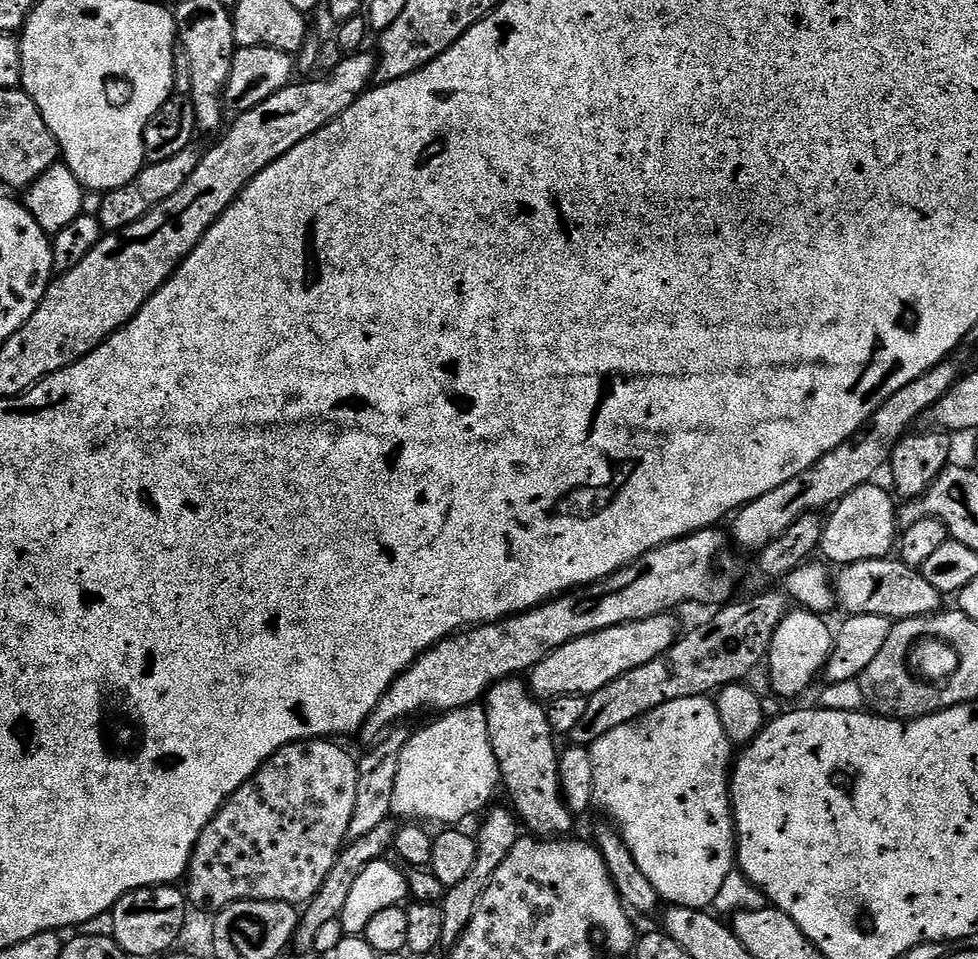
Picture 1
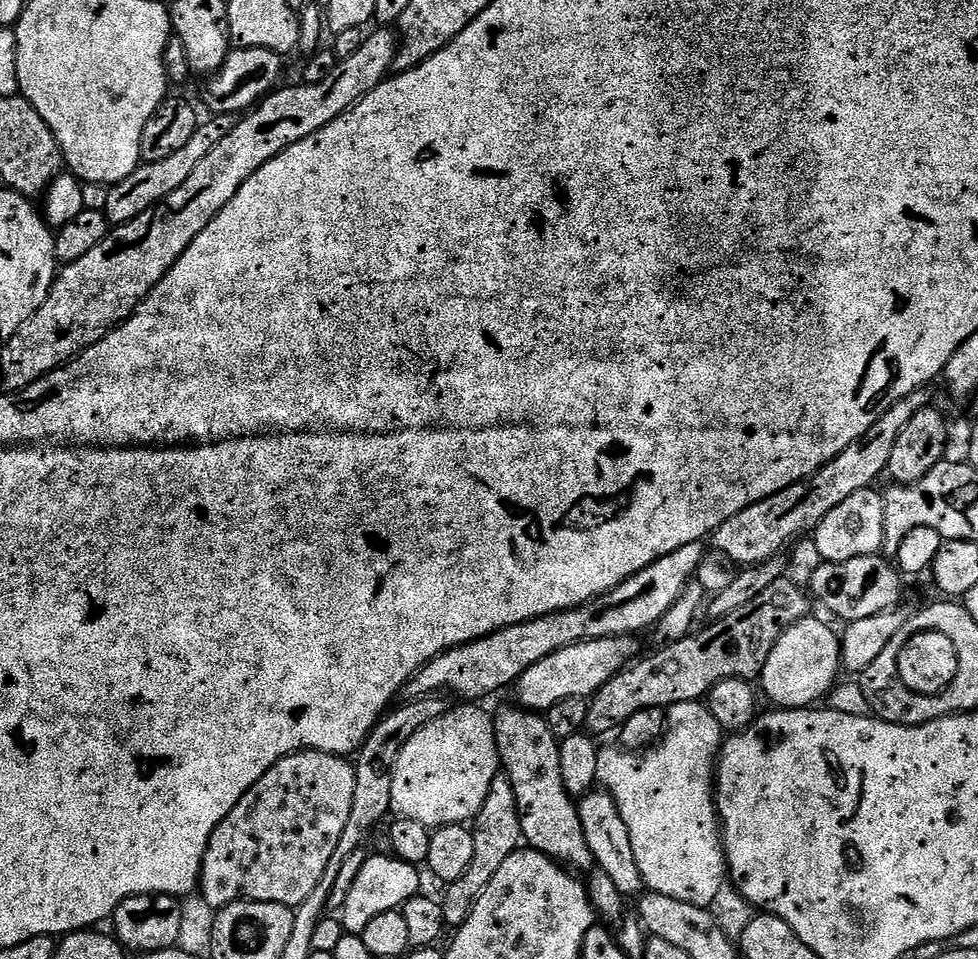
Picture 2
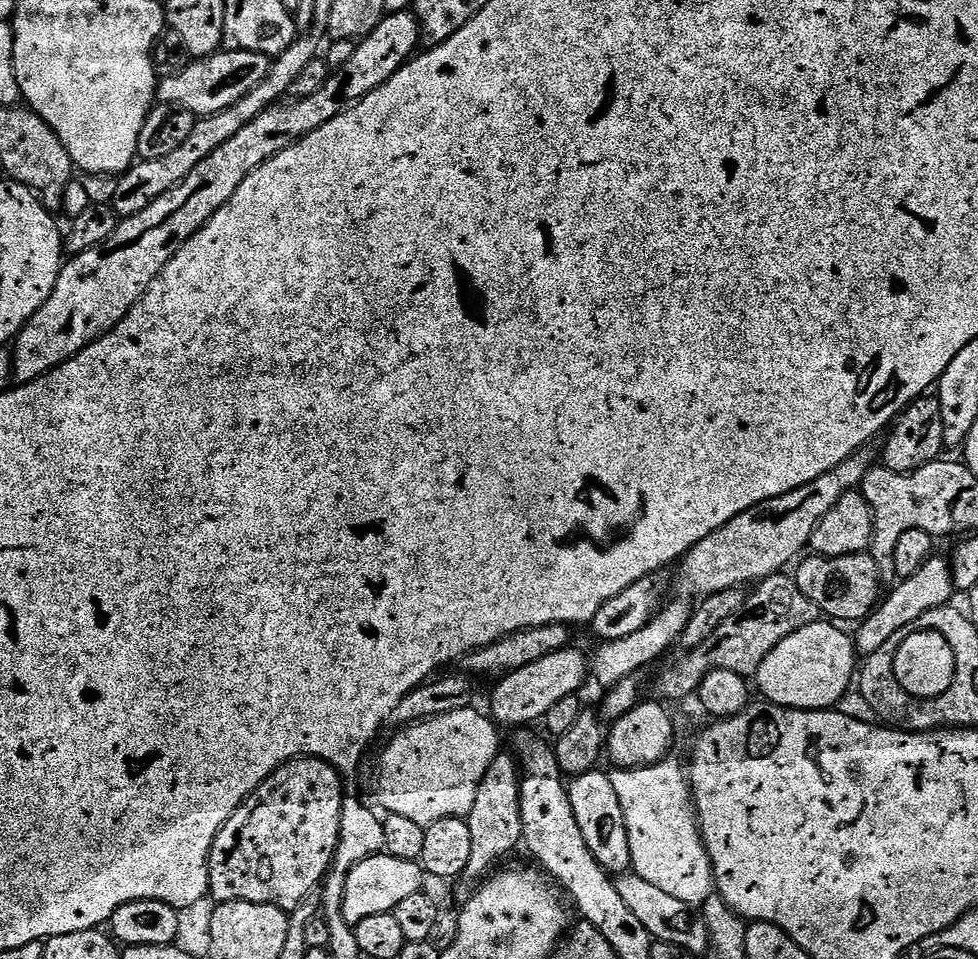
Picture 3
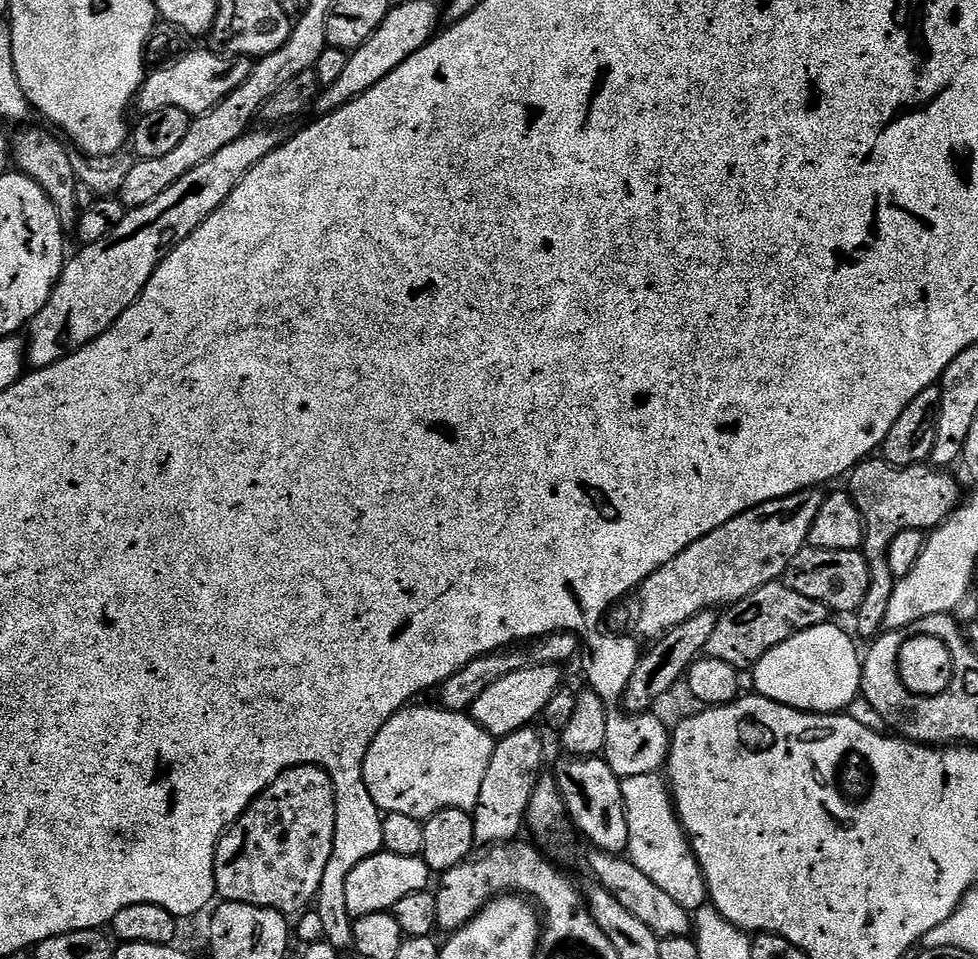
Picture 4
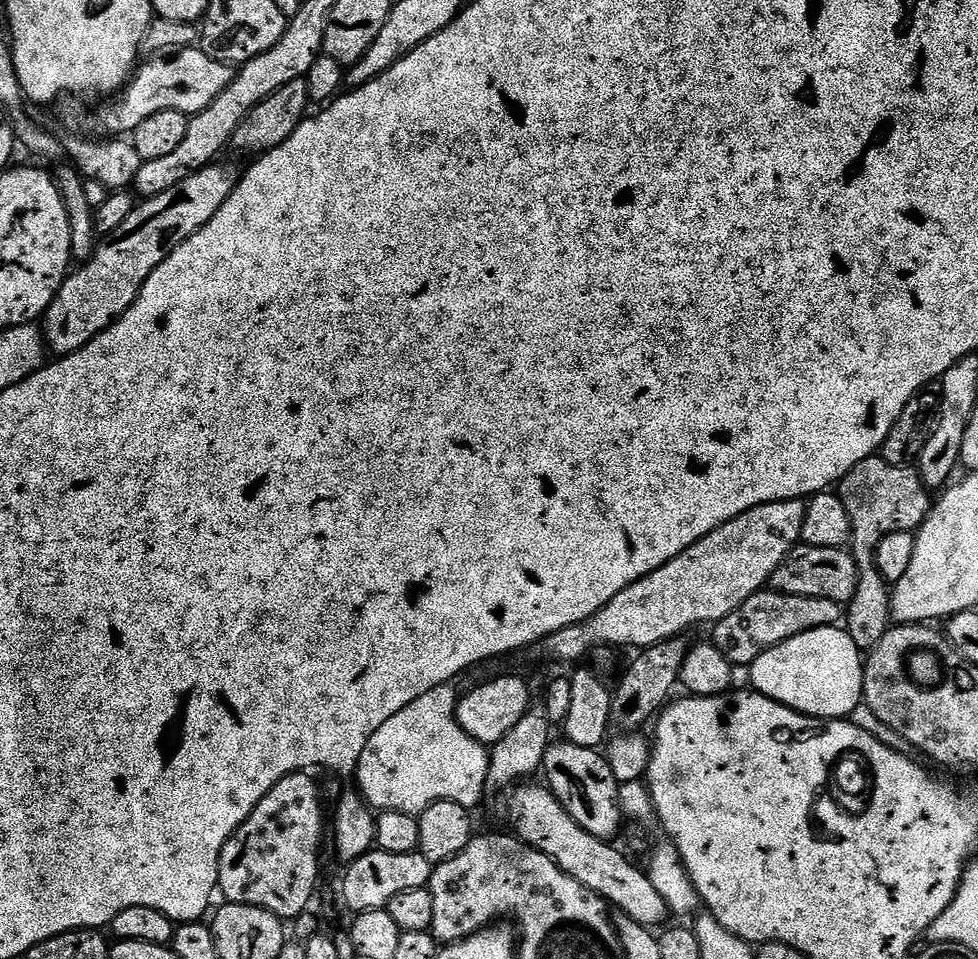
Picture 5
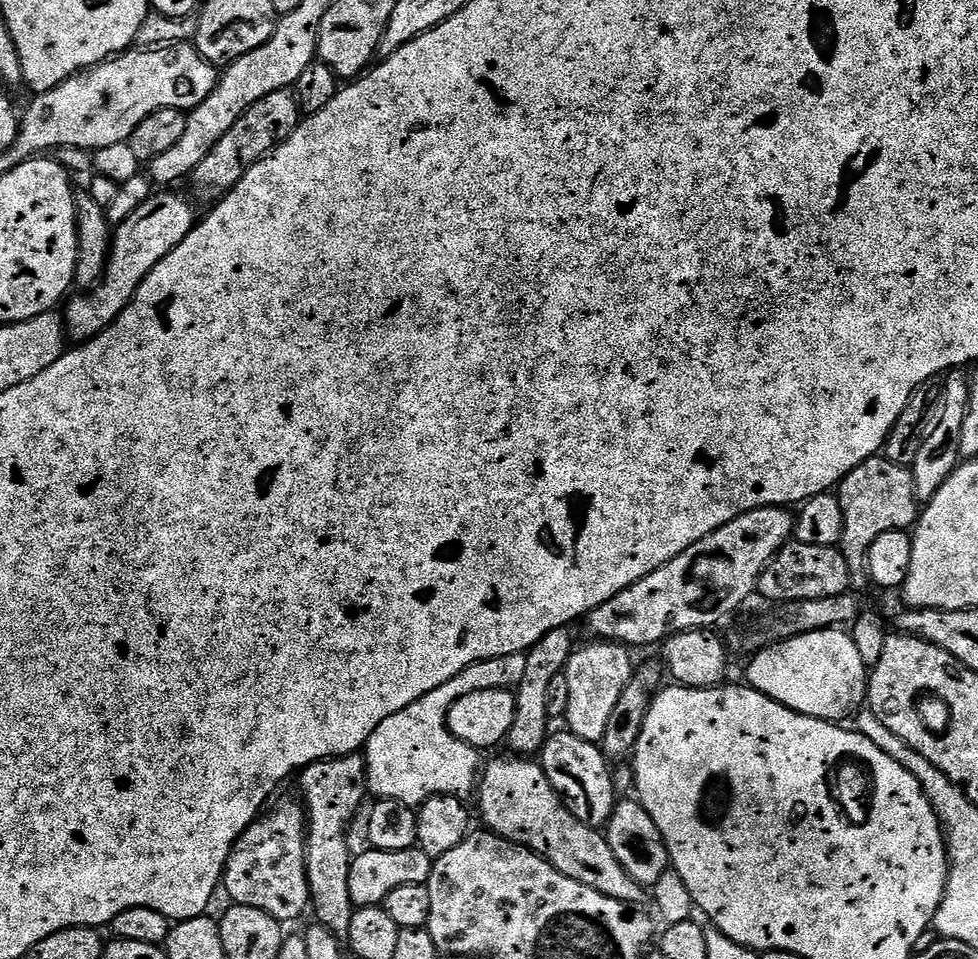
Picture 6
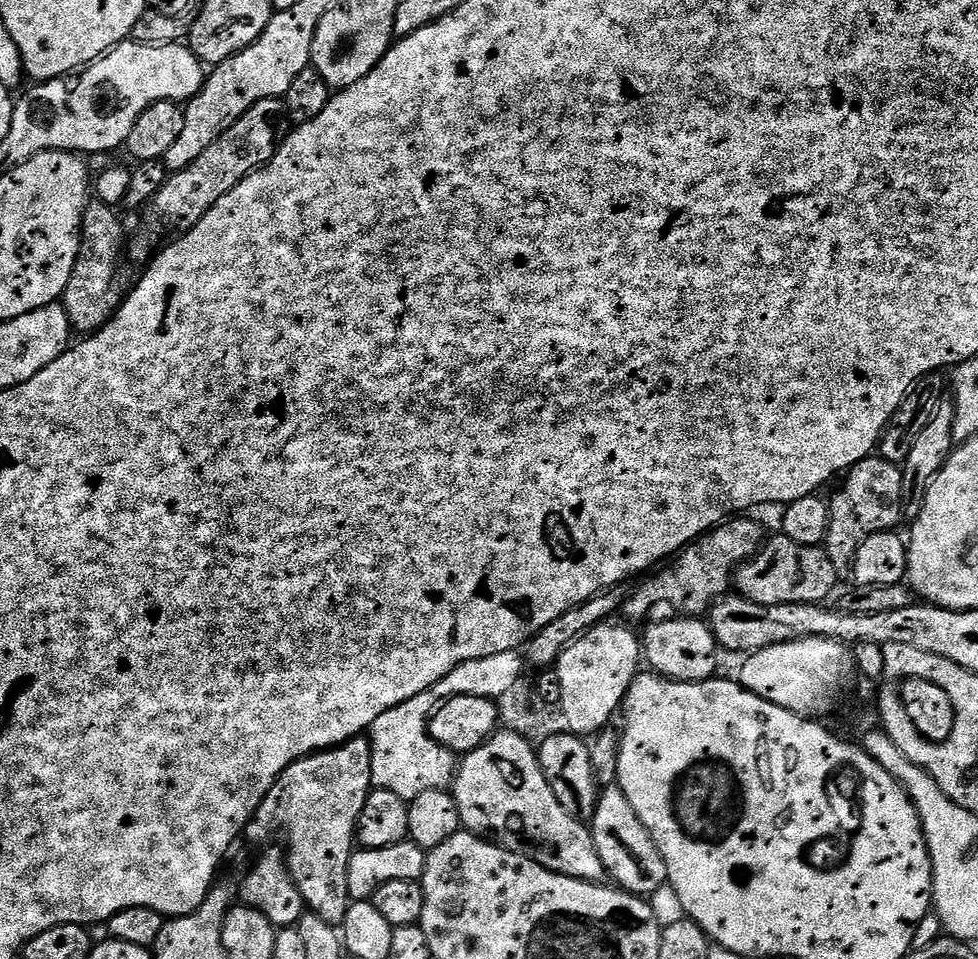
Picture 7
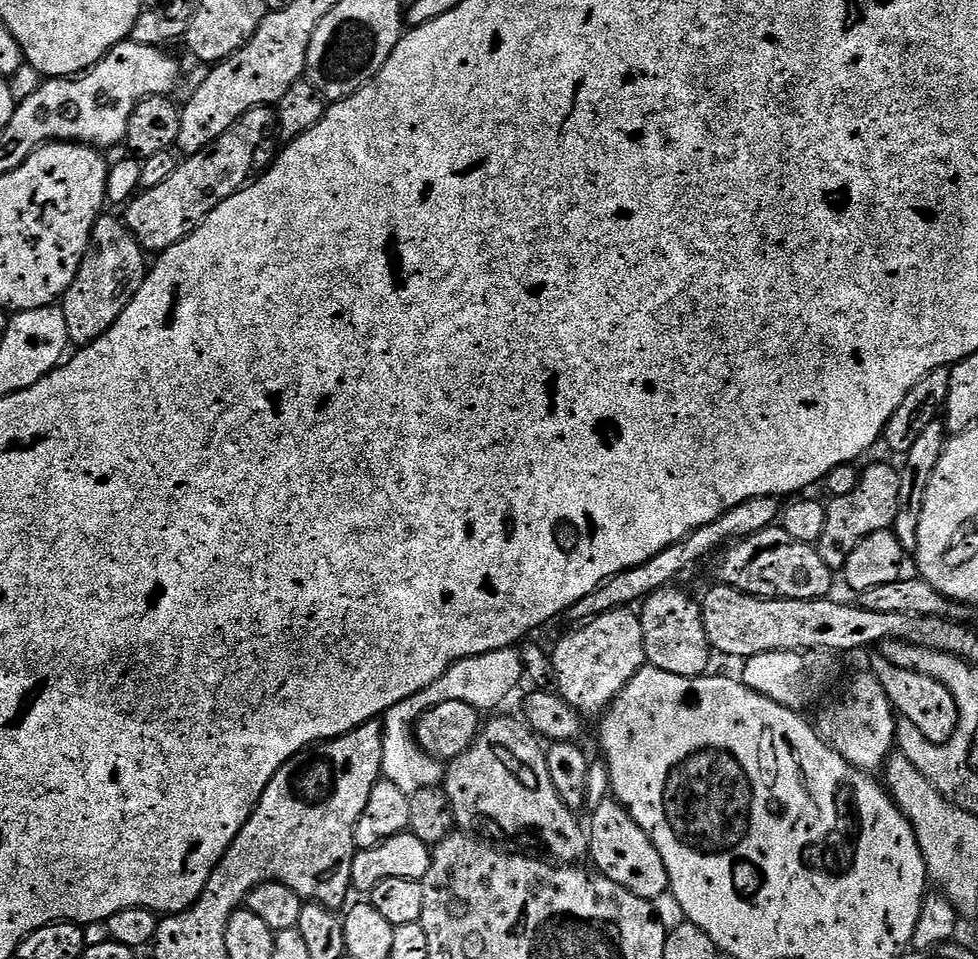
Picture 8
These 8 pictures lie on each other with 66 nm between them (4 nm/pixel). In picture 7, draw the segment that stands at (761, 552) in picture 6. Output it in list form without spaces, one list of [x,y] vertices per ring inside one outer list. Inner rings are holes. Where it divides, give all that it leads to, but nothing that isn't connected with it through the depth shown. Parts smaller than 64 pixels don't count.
[[[733,518],[719,528],[713,528],[708,535],[701,536],[697,543],[688,545],[675,557],[676,568],[665,567],[661,576],[654,577],[649,584],[642,585],[633,596],[631,593],[625,599],[623,619],[628,622],[647,621],[655,604],[669,604],[676,611],[673,613],[684,618],[703,617],[717,601],[729,595],[736,571],[760,551],[766,539],[763,526],[748,519],[752,518]]]

